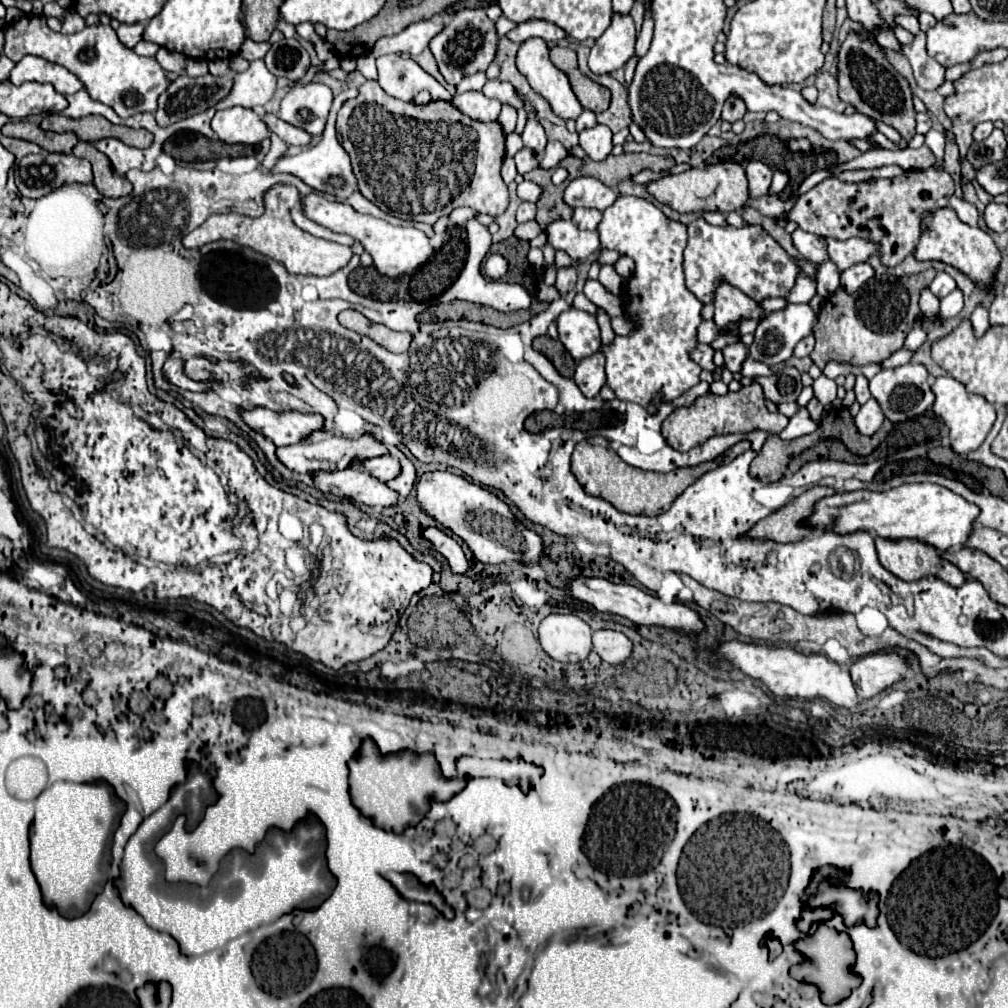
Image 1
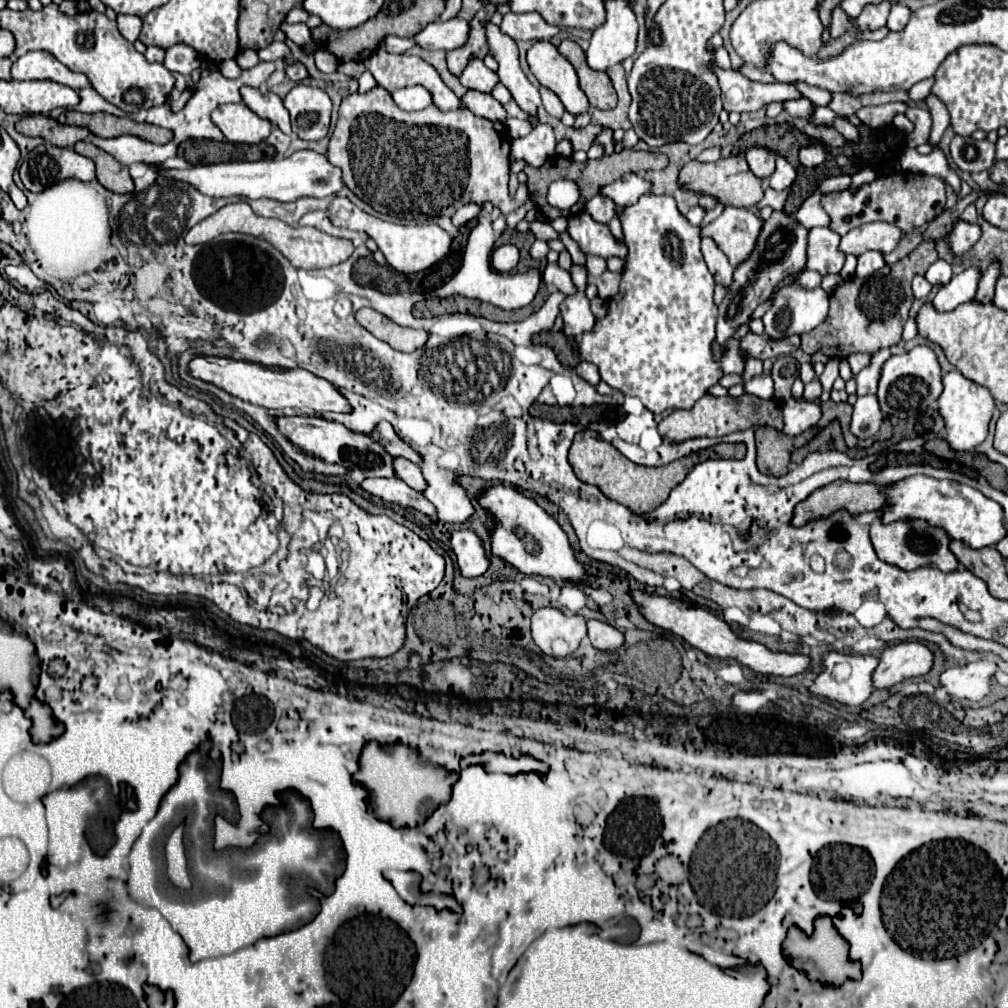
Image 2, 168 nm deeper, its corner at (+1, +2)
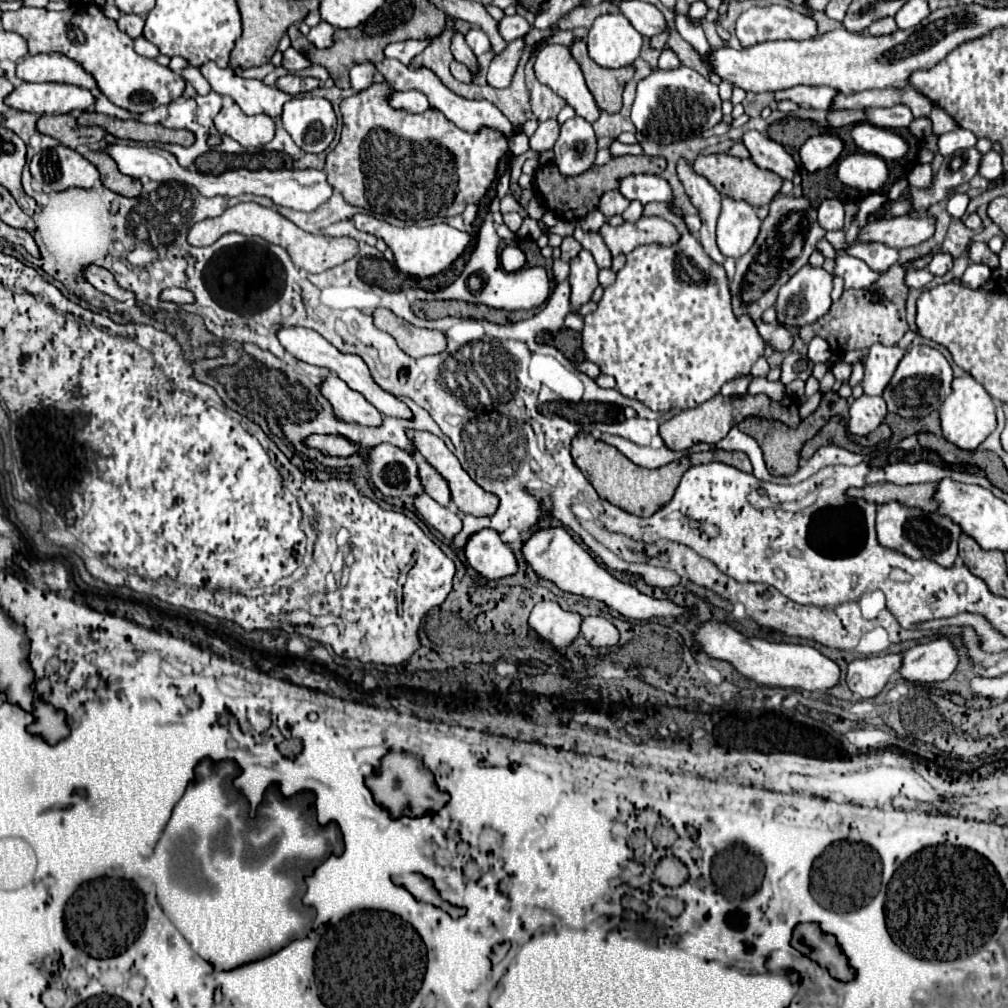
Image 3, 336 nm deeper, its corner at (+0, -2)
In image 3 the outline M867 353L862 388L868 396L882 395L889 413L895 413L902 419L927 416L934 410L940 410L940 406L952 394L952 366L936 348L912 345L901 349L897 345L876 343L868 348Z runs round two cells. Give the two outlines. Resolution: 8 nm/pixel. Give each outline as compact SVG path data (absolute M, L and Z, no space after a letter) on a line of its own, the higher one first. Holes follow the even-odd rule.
M876 343L868 348L867 361L864 364L865 377L862 380L864 393L868 396L880 396L888 386L899 362L903 359L906 349L884 346Z
M912 345L906 348L903 359L882 392L888 412L895 413L902 419L910 419L927 416L934 410L940 410L940 406L952 394L954 376L951 367L947 358L936 348L924 345Z

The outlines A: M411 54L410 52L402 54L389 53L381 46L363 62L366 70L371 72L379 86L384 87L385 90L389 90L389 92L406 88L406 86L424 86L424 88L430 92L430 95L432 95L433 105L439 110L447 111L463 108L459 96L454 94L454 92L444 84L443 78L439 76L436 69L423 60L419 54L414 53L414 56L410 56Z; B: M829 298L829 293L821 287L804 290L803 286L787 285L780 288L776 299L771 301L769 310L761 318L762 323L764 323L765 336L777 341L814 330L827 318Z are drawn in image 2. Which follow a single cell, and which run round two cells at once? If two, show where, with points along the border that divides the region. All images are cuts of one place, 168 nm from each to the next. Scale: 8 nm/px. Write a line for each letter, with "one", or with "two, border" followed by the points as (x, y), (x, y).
A: one
B: one

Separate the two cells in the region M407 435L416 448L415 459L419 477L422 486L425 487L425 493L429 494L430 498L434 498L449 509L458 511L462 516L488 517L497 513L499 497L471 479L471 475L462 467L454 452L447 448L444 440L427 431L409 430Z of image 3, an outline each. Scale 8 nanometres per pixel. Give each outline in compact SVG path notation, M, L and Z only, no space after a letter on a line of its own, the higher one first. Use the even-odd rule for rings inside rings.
M409 430L407 435L409 435L409 438L414 443L416 453L423 455L427 459L427 462L449 483L453 505L460 515L488 517L494 516L497 513L500 501L499 497L495 493L483 489L480 484L471 479L471 475L462 467L454 452L447 448L444 440L427 431Z
M416 453L415 459L418 464L418 473L422 486L425 487L425 493L429 494L430 498L434 498L439 504L455 510L451 497L451 489L449 489L447 480L427 462L423 455Z

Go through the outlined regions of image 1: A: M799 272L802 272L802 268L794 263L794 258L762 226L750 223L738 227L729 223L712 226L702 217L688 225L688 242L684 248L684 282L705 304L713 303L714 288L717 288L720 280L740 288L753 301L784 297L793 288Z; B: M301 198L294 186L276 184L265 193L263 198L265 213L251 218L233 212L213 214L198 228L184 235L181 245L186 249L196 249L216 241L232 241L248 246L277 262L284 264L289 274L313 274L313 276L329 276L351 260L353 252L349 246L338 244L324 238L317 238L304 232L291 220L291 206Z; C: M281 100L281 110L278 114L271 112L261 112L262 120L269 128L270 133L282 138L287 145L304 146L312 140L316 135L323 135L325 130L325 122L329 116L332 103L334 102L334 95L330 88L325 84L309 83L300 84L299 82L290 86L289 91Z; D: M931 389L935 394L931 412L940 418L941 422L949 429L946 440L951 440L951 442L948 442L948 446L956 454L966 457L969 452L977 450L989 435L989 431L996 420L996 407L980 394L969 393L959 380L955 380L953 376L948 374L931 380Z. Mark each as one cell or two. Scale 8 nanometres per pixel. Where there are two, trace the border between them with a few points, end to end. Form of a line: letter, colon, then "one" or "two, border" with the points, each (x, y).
A: one
B: one
C: two, border (278, 114), (282, 119), (312, 136)
D: one

